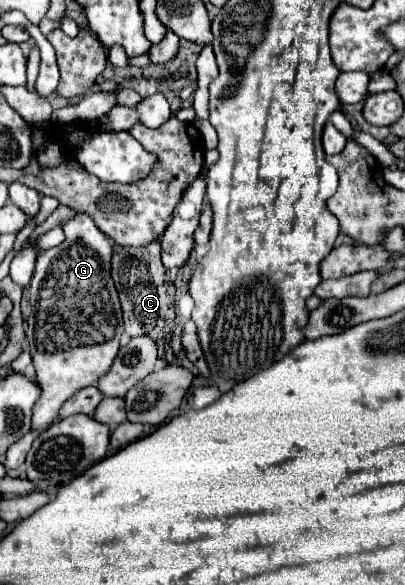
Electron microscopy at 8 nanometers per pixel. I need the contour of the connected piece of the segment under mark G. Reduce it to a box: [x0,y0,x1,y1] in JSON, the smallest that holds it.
[26,214,124,432]

